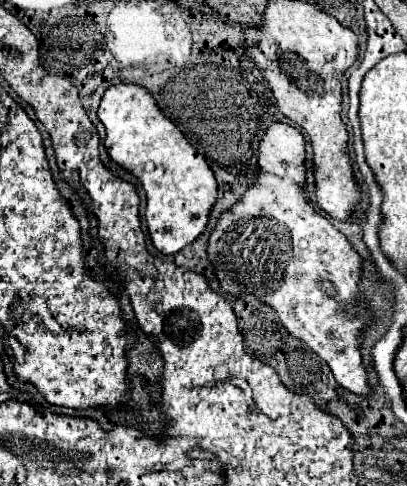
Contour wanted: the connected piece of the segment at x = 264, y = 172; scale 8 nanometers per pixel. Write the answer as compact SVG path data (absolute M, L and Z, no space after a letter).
M272 124L266 132L266 138L260 142L260 174L254 176L254 184L242 196L242 202L234 204L228 212L224 212L218 220L216 230L208 242L208 260L216 268L216 276L224 292L232 294L242 288L250 288L250 284L258 284L258 274L266 274L262 278L262 286L266 292L278 292L278 300L270 300L270 306L278 312L278 318L286 326L286 330L304 340L320 358L326 360L330 366L336 382L358 394L370 396L372 390L368 386L366 368L362 364L360 354L360 338L366 326L372 320L368 308L356 308L358 298L358 280L362 274L364 260L358 252L350 246L346 236L338 232L322 214L314 210L314 206L304 196L306 184L306 150L304 150L304 136L290 124Z

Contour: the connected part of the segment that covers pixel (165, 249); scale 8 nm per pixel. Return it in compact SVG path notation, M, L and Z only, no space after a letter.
M110 86L102 96L98 116L106 126L104 144L110 158L130 170L146 190L146 222L152 244L162 254L176 254L190 246L206 230L210 210L218 200L218 184L206 158L162 114L144 86Z

